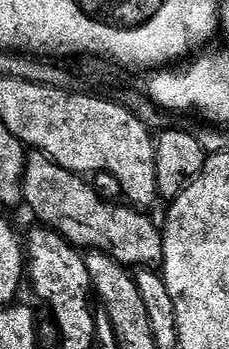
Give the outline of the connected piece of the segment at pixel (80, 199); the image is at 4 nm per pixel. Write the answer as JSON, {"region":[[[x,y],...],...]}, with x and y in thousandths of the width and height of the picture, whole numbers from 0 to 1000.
{"region":[[[192,436],[118,438],[100,501],[100,570],[175,645],[262,665],[306,699],[349,716],[467,722],[511,751],[559,762],[677,762],[712,742],[712,668],[690,639],[655,630],[638,605],[550,582],[480,585],[445,573],[341,493],[266,479]]]}

